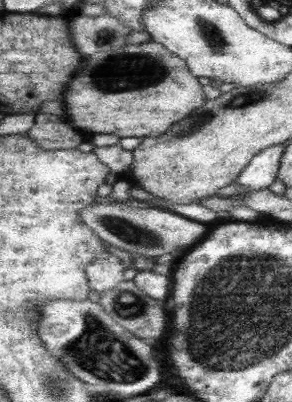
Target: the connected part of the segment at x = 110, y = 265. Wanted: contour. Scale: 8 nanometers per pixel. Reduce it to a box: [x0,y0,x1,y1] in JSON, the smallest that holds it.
[88,251,126,295]

